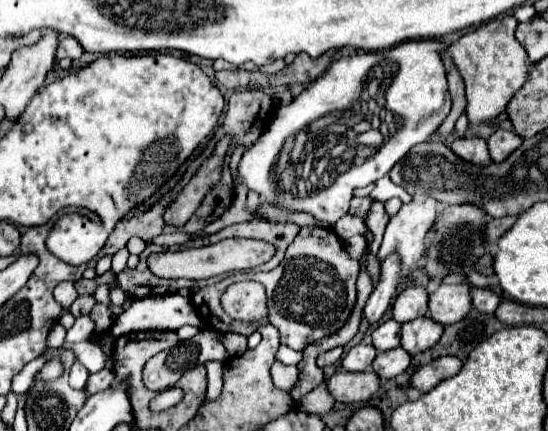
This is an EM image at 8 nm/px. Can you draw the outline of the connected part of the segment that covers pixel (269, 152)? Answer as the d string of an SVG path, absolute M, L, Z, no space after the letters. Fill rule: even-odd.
M413 40L383 52L359 52L359 54L341 56L331 64L331 68L323 76L319 76L313 84L301 90L291 104L275 110L275 116L265 126L259 140L245 148L241 162L237 166L237 178L233 180L233 190L237 190L237 186L243 184L247 186L247 190L257 192L271 206L285 208L289 212L307 212L319 222L333 226L341 216L349 212L349 202L357 188L365 188L367 184L377 182L377 178L389 174L389 170L409 152L409 148L429 140L431 134L435 134L441 122L447 118L451 106L449 106L448 83L440 52L446 51L448 47L434 40L433 42ZM369 82L373 82L373 88L385 88L389 140L385 140L383 146L373 156L369 156L363 164L351 166L347 172L337 176L337 180L319 194L307 196L303 200L285 200L283 194L279 194L275 188L269 188L269 168L273 168L287 138L295 138L297 132L305 130L311 122L315 122L321 116L349 110L359 100L363 88Z

